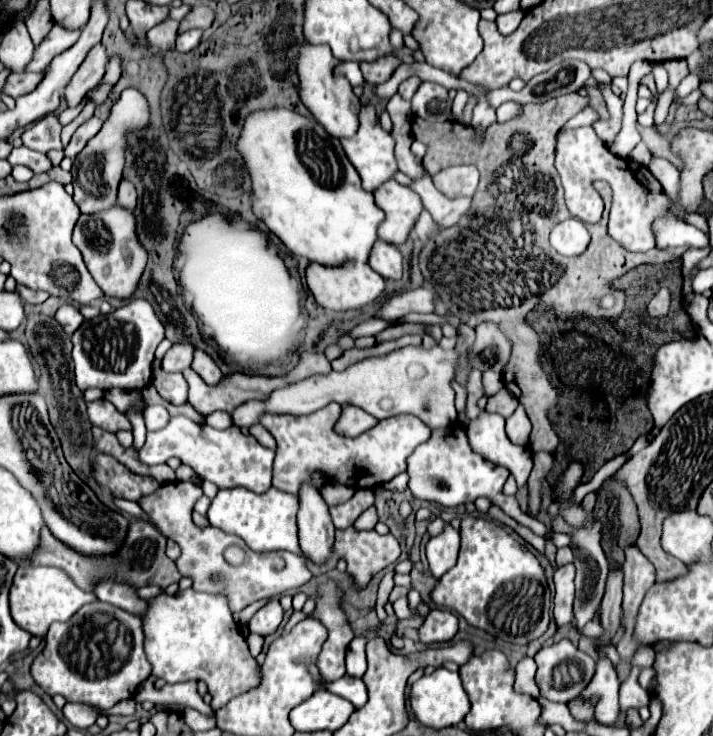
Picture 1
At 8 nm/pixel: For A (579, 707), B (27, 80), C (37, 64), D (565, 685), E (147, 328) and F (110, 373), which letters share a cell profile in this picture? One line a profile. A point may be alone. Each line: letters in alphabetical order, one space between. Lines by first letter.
A
B
C
D
E F

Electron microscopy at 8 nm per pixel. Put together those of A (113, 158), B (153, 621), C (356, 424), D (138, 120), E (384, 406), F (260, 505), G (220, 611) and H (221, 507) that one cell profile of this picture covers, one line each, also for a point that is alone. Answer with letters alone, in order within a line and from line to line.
A D
B G
C
E
F H

